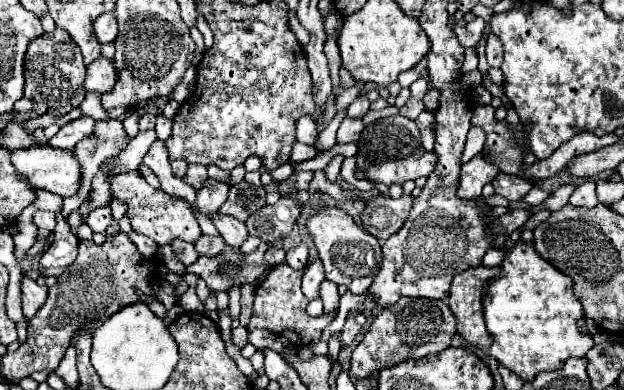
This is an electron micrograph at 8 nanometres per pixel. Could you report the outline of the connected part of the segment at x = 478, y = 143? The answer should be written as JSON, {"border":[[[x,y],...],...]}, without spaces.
{"border":[[[472,128],[468,132],[468,138],[466,138],[466,150],[462,154],[462,164],[466,164],[470,158],[474,158],[484,146],[484,132],[480,132],[478,128]]]}

